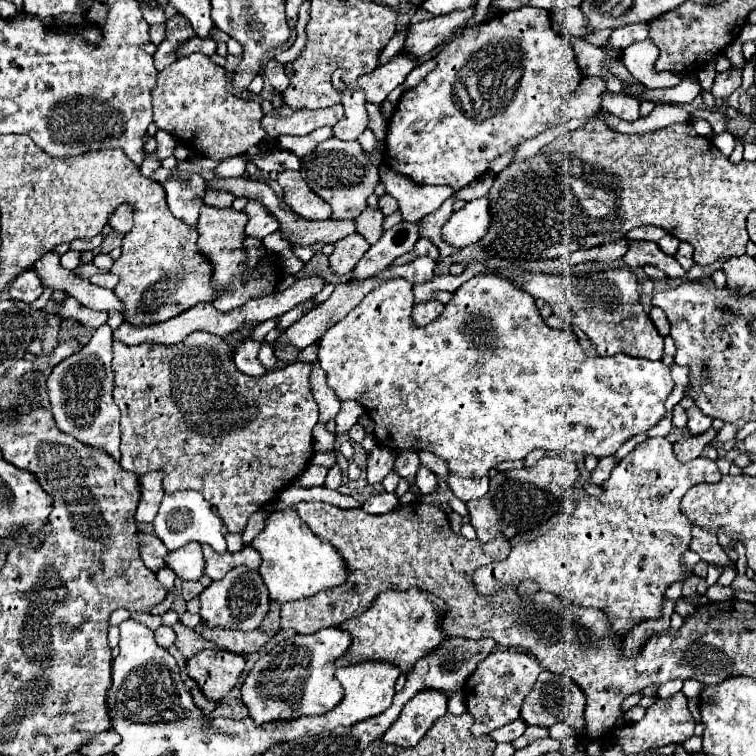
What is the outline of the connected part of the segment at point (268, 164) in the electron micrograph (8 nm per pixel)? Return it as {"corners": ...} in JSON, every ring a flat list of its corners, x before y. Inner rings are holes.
{"corners":[[253,146,248,149,247,153,252,156,257,156,252,162,260,170,264,170,264,172,284,172,284,170,299,171,301,168,300,158,286,150,281,150,275,154,268,154,268,156,261,158,259,156,259,146]]}

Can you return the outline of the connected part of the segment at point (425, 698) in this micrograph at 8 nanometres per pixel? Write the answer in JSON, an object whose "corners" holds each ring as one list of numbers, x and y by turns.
{"corners":[[426,688,420,690,400,712,398,720,384,732,382,740,386,744,396,744,396,746,412,746,416,744,426,732,428,728,448,712,446,708,448,702,448,694,434,690,434,688]]}

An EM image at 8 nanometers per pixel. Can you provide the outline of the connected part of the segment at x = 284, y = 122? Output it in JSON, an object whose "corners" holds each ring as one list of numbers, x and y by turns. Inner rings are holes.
{"corners":[[282,102,278,110,272,110,262,118,262,128,266,130,262,142,276,142,278,136,282,134,302,136,322,126,336,126,340,118,342,118,342,104,334,104,320,112,308,108,296,112]]}

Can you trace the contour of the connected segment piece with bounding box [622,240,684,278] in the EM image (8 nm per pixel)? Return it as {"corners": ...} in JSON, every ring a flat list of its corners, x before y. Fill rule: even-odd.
{"corners":[[628,240,628,252,622,256,622,262,630,268,652,264,670,278,680,278,684,274,676,258,662,252,662,248,650,240]]}

